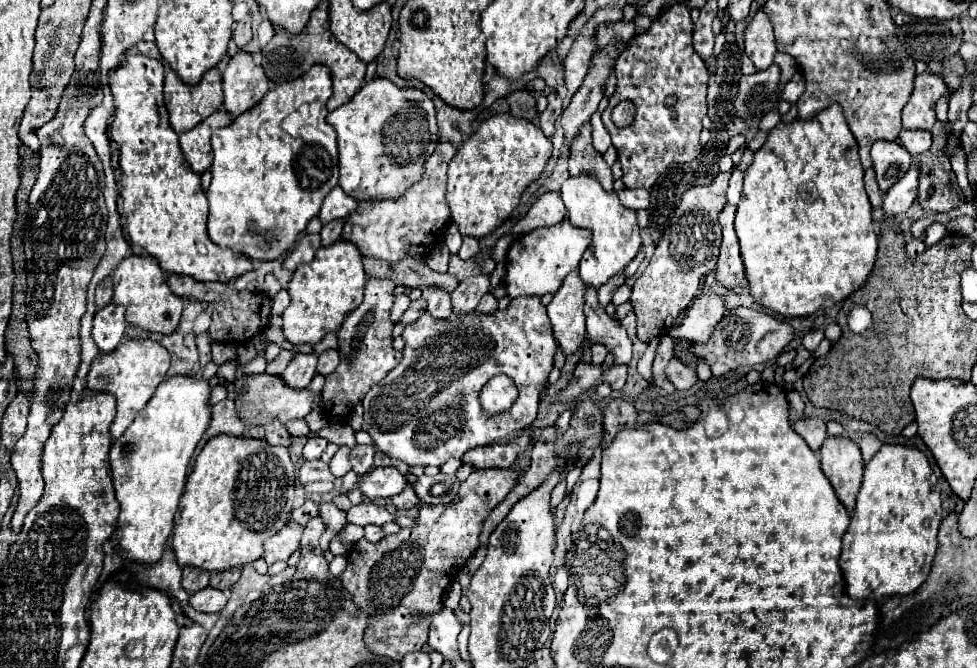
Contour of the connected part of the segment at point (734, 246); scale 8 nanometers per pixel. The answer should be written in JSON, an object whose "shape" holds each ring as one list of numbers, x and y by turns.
{"shape":[[727,204,719,216,719,222,723,228,723,242,721,242,721,254,719,254,715,278,727,290,731,290,735,286,745,288,743,260,741,260,741,252,739,252,739,240,735,236,735,228,733,228,735,210,737,208,733,204]]}

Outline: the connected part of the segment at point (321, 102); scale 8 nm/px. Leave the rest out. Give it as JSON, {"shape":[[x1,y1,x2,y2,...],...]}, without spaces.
{"shape":[[317,64,297,82,287,82,269,90,253,110,237,116,227,128,213,132,213,180,207,190,207,234,215,244,229,246,249,260,277,260,295,246,309,220,319,214,325,196,339,182,337,134,325,120,325,104,331,98,331,92,329,68]]}

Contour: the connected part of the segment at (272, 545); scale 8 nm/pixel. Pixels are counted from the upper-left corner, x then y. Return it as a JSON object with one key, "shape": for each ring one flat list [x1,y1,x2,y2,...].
{"shape":[[287,522,285,528,281,528,275,536,271,536,267,542,265,542,265,562,267,564,273,564,277,560,287,560,297,548,299,548,299,542,301,542,301,534,303,534,303,526,297,524,297,522]]}

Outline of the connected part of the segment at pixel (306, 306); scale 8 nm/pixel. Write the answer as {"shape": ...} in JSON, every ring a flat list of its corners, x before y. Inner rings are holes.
{"shape":[[339,240,337,244,323,246,309,264,297,266,287,286,291,304,283,312,283,334,291,344,315,344,327,332,339,330,343,318,355,310,363,300,367,274,363,270,363,256,355,244]]}

